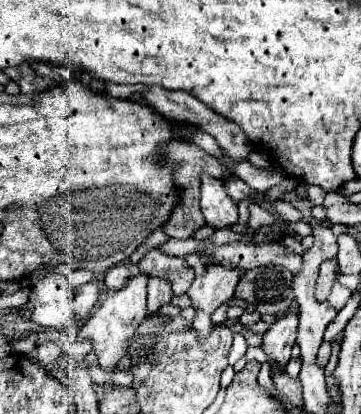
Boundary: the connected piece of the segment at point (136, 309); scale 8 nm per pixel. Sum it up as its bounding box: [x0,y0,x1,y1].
[79,273,147,371]

